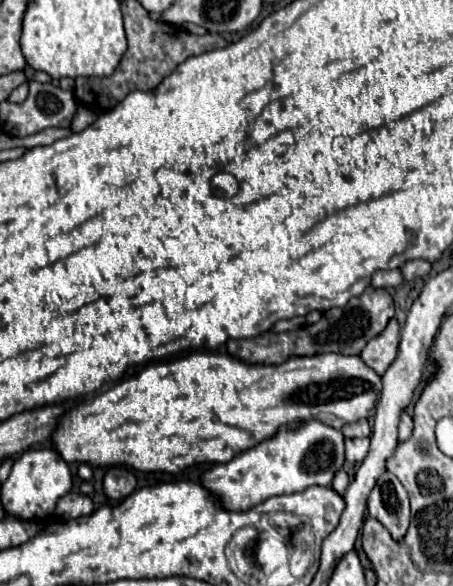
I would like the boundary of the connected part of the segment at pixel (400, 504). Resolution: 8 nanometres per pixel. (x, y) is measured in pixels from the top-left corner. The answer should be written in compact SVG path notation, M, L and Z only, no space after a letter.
M384 471L370 491L368 515L378 519L398 541L404 537L410 523L410 505L404 487L392 473Z

